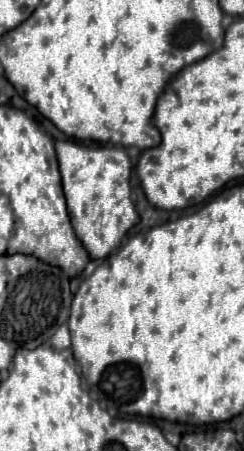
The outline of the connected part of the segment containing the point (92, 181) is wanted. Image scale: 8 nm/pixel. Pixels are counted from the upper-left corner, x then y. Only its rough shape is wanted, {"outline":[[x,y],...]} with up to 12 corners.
{"outline":[[57,140],[71,226],[91,258],[139,222],[121,146]]}

